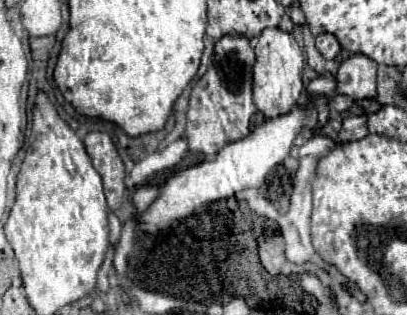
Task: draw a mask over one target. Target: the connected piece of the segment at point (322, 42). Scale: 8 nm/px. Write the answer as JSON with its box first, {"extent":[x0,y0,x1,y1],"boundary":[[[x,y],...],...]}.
{"extent":[316,33,340,59],"boundary":[[[322,33],[316,37],[316,49],[326,57],[326,59],[336,59],[336,55],[340,53],[340,43],[334,35],[330,33]]]}

